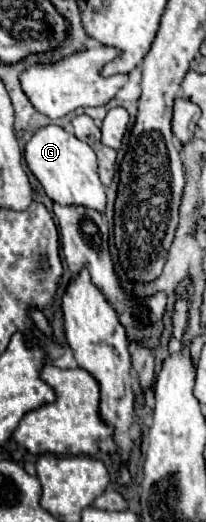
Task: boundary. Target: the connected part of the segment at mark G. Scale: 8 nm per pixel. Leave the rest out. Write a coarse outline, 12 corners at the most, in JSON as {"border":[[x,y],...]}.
{"border":[[62,126],[28,138],[24,158],[50,200],[104,212],[96,154]]}

